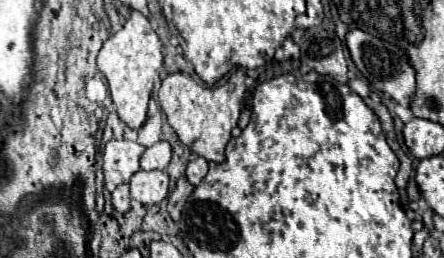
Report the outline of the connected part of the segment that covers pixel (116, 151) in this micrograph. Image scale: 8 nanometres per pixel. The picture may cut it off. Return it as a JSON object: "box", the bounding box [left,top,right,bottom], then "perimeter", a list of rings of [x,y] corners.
{"box":[103,140,145,192],"perimeter":[[[111,140],[105,146],[103,154],[103,172],[105,186],[113,192],[119,184],[127,184],[129,178],[139,170],[139,158],[145,148],[139,142],[131,140]]]}

